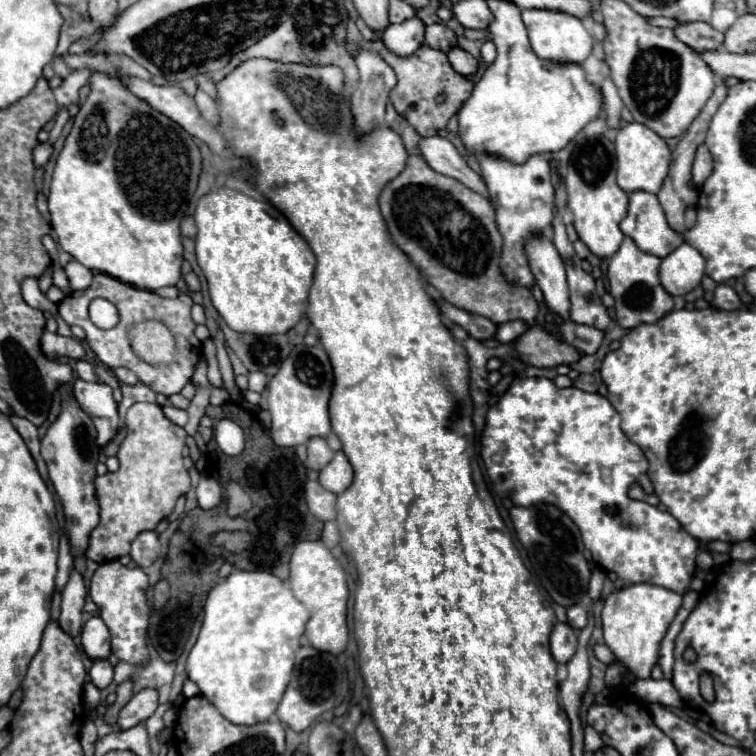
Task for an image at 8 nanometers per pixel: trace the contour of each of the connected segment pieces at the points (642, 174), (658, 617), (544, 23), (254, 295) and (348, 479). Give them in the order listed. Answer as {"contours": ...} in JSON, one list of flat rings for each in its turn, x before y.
{"contours":[[[634,121,618,131,616,159,618,159,618,185,626,193,632,193,632,191,658,193,668,175,668,169,672,163,672,153,668,149,666,141,658,133,654,133,652,129,648,129,642,123]],[[634,583,618,591,612,591,604,599,604,609,602,609,604,641,616,655,616,659,622,661,632,673,636,673,636,677,640,679,650,677,650,671,658,661,660,641,666,635,668,625,674,621,682,605,682,597,684,597,682,593,652,583]],[[522,9,522,21,526,25,534,53,542,59,582,63,592,53,592,37,574,15,550,9]],[[228,187,200,197,194,221,198,227,196,261,208,281,212,305,226,325,236,333,250,335,282,335,290,331,304,315,316,267,316,257,304,237,294,231,288,219,270,201,254,199]],[[338,451,336,457,320,471,318,481,320,485,324,485,324,489,336,495,348,489,348,485,352,483,352,465,342,451]]]}

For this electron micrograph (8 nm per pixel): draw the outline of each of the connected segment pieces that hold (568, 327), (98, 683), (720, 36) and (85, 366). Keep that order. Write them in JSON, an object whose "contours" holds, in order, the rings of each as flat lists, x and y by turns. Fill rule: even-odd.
{"contours":[[[564,323,564,341,580,349,584,355,592,355,598,351,604,339,604,331,592,329,588,325,576,325,576,323]],[[94,661,92,669,90,669,90,683,98,689,106,689,110,683,112,683,112,675,114,675,114,669,108,661]],[[684,23,676,27,676,37,680,37,680,41,690,45,698,53,718,51,724,43,724,33,716,31,708,23]],[[76,361,76,373,80,379,90,381,90,383,100,383,100,377,96,375,94,367,88,361]]]}

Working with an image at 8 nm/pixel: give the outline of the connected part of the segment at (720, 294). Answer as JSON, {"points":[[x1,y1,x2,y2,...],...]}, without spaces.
{"points":[[718,285,714,291,712,305,716,305,718,309,724,309,724,311,734,311,734,309,742,307,742,301,730,285]]}

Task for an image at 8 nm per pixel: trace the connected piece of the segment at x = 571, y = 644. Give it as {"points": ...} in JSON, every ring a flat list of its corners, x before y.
{"points":[[556,623,550,635,550,649,556,663,570,661,576,651,576,631,568,623]]}

